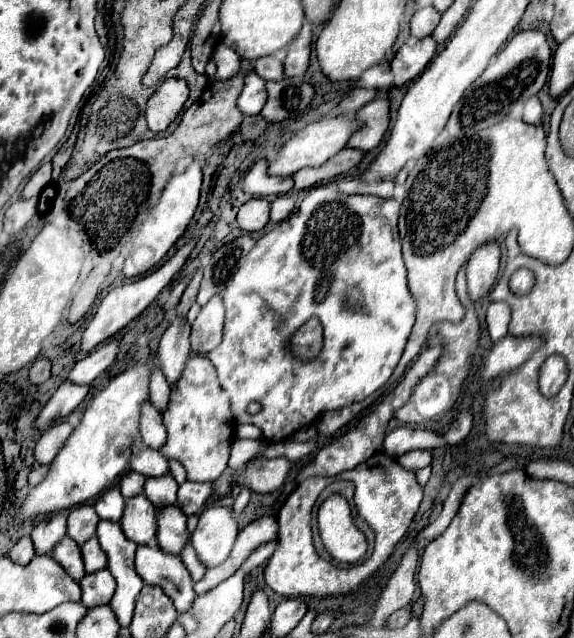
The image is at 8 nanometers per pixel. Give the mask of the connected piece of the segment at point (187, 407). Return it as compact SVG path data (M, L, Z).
M191 355L187 361L187 367L177 383L177 387L171 393L171 401L169 401L169 409L163 411L163 423L167 427L167 443L161 449L163 455L167 459L177 459L183 463L183 467L187 469L187 481L215 481L227 467L227 459L229 459L229 447L233 441L233 417L231 417L231 403L229 397L223 393L219 381L217 381L217 373L215 367L211 365L211 361L207 357L199 357L199 355Z

